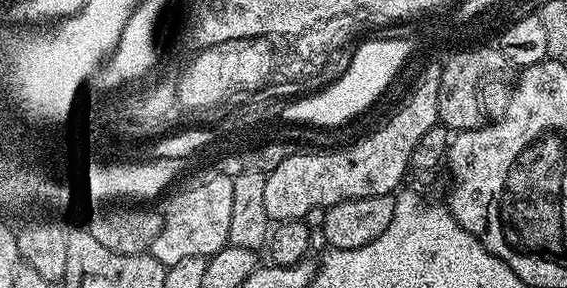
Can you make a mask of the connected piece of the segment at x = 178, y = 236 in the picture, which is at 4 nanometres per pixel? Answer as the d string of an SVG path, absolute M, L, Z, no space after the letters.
M228 173L217 174L210 182L175 195L163 209L163 228L153 241L153 258L168 268L179 264L181 260L192 257L210 259L218 254L224 246L229 245L234 196L233 180Z

